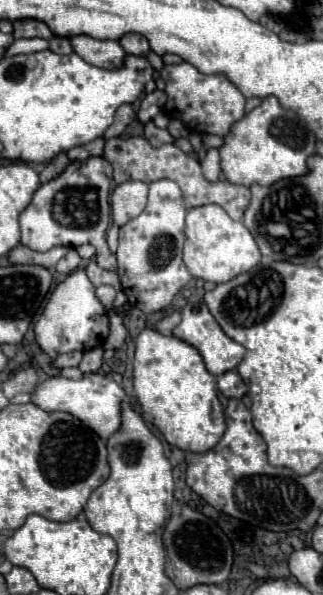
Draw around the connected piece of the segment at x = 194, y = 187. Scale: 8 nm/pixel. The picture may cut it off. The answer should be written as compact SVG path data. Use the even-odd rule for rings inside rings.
M129 137L129 139L109 139L105 143L105 153L103 157L113 165L113 181L125 183L129 179L137 179L143 183L153 183L159 179L171 179L175 181L185 197L185 205L187 209L199 207L199 205L207 205L207 203L215 203L221 205L227 215L231 219L241 219L245 209L249 207L249 199L251 199L251 191L249 187L243 185L233 185L227 179L219 179L217 183L211 183L203 177L201 173L201 165L197 159L187 157L177 145L169 143L169 145L161 145L161 147L153 147L145 137Z

